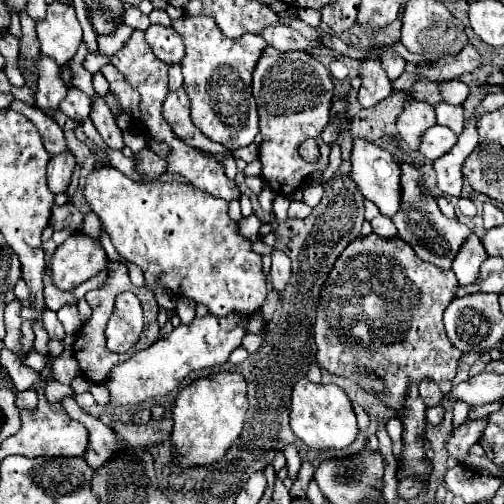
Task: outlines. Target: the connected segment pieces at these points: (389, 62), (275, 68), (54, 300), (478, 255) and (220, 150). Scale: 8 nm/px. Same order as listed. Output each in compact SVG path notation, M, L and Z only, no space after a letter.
M384 51L384 55L382 55L380 61L382 61L382 69L386 71L386 75L388 75L390 81L398 79L398 77L404 73L404 65L406 65L406 61L404 61L402 57L394 55L392 51Z
M266 47L254 71L252 95L258 105L262 133L262 143L258 149L258 159L262 163L260 177L274 193L292 195L296 189L306 185L308 175L328 167L328 145L318 145L320 157L316 163L304 161L298 153L298 147L302 145L302 139L318 139L328 125L328 107L332 105L334 95L330 71L306 51L282 53Z
M48 271L44 275L44 285L46 285L46 307L52 311L60 311L64 307L64 303L78 303L78 299L72 293L66 291L56 291L56 287L52 287L52 283L48 283Z
M470 233L470 237L462 243L456 259L452 261L452 269L458 277L458 283L460 285L472 285L474 279L478 277L480 265L486 257L488 257L488 253L484 251L482 241L478 239L476 233Z
M180 87L178 93L168 93L164 107L162 107L162 117L172 127L172 133L178 139L182 139L186 145L223 156L225 158L223 161L225 174L229 179L235 180L237 166L232 151L219 143L212 143L212 141L204 139L204 135L200 135L200 131L196 131L196 127L190 121L188 97L184 95L184 87Z

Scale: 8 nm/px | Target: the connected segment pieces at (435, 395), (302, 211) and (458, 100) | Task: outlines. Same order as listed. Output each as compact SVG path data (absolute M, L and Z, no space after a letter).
M428 381L420 385L420 395L422 395L426 407L436 407L436 405L440 405L440 399L444 397L444 393L438 389L438 385L428 383Z
M292 201L288 207L290 219L306 219L312 213L312 207L308 207L304 201Z
M458 80L446 81L437 85L442 94L443 101L451 105L463 104L469 94L469 88Z

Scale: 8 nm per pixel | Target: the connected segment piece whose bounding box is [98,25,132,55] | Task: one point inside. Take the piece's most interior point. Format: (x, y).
(107, 45)

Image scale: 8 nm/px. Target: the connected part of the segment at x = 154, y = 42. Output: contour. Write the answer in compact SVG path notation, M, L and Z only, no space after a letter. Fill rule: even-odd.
M150 25L150 29L146 29L146 43L154 51L156 59L160 59L166 65L176 65L184 57L182 39L170 27Z

